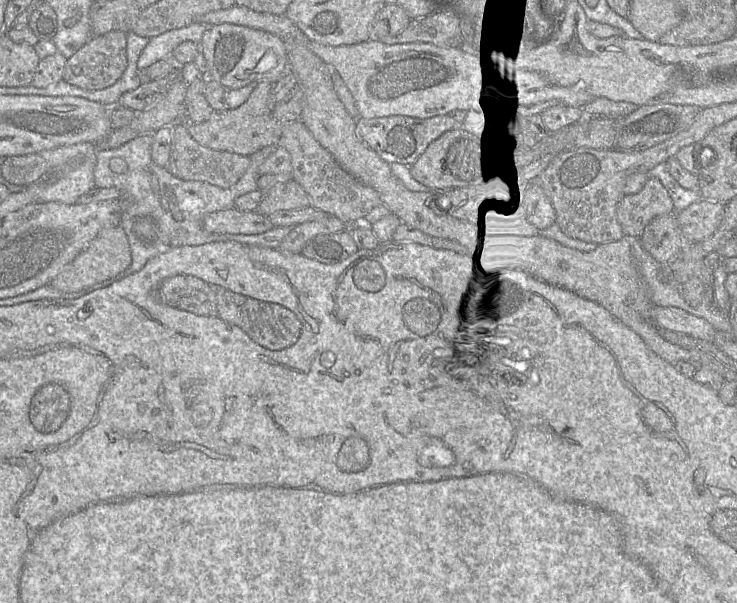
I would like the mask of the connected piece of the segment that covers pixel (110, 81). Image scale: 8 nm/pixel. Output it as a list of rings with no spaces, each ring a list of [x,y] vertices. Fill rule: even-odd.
[[[113,30],[100,36],[90,38],[65,66],[63,80],[85,90],[101,90],[113,85],[127,67],[126,32]]]

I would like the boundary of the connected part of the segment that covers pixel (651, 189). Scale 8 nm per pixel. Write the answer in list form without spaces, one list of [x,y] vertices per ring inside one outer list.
[[[648,177],[640,192],[624,195],[616,208],[624,237],[639,237],[653,219],[672,213],[672,199],[662,183],[654,177]]]

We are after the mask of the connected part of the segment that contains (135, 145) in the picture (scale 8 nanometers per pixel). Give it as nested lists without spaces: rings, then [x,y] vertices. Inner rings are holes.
[[[152,133],[139,135],[116,148],[98,147],[94,169],[96,187],[116,187],[120,190],[121,224],[128,237],[132,261],[124,276],[141,270],[145,264],[159,255],[165,248],[197,246],[218,242],[218,233],[203,229],[205,215],[234,207],[237,197],[257,190],[258,170],[263,162],[275,151],[275,146],[264,147],[250,155],[250,166],[238,182],[230,188],[221,188],[205,181],[186,181],[172,175],[165,167],[155,164],[151,157]],[[113,158],[122,158],[127,163],[125,173],[114,173],[110,168]],[[150,216],[158,227],[158,240],[153,244],[140,241],[132,231],[136,217]]]

